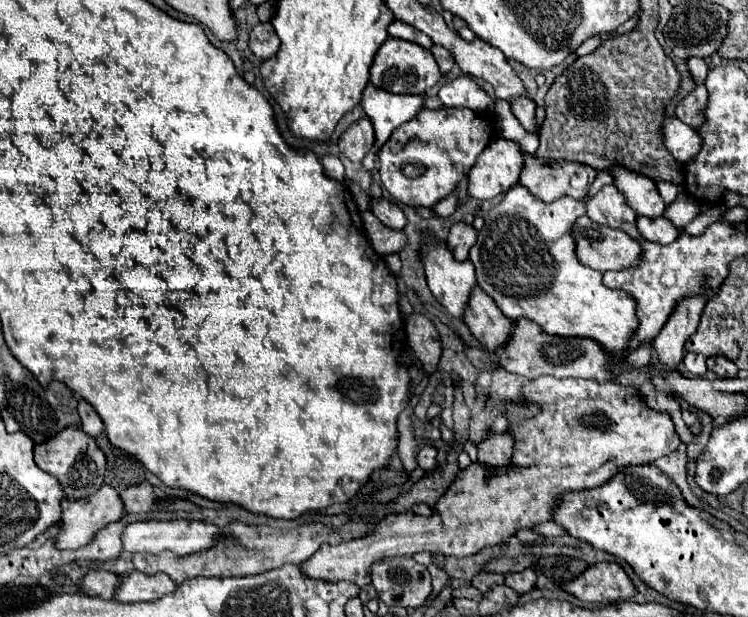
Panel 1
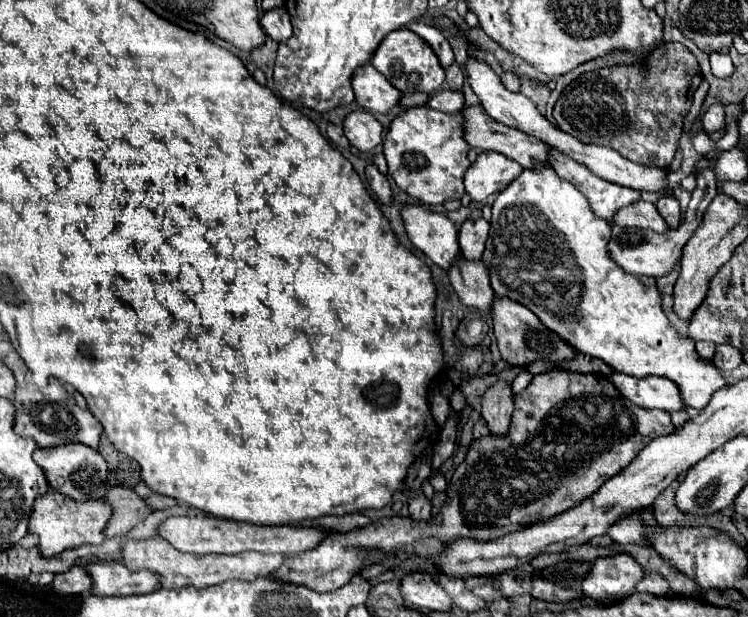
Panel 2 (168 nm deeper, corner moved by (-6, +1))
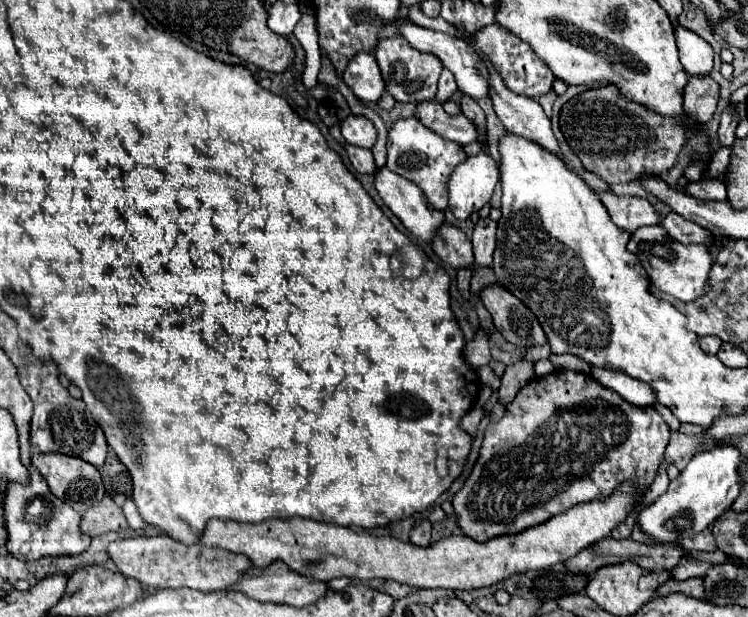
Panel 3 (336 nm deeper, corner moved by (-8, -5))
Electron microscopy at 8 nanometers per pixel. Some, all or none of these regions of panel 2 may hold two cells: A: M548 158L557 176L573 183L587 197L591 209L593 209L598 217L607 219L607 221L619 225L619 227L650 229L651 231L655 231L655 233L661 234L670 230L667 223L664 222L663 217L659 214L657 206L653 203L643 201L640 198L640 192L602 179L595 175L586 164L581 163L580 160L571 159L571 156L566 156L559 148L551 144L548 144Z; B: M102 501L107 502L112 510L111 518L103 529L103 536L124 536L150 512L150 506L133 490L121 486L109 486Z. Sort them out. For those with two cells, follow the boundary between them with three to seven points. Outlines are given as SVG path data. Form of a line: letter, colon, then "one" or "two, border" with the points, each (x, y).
A: two, border (639, 197), (636, 201), (619, 207), (611, 215), (612, 221)
B: one

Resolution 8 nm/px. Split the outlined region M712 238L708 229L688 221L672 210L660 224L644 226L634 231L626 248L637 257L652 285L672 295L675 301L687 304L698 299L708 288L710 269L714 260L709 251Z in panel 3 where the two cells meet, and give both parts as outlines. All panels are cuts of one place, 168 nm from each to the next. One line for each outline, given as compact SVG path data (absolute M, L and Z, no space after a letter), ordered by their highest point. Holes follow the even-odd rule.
M673 210L667 213L660 224L671 239L684 245L703 244L709 247L712 244L713 236L708 229L688 221Z
M657 224L644 226L634 231L626 248L637 257L652 285L672 295L675 301L687 304L698 299L708 288L710 269L714 258L706 245L679 243L667 235L661 224Z

